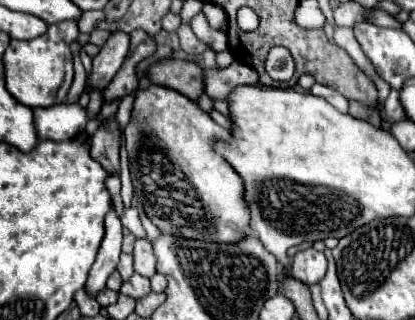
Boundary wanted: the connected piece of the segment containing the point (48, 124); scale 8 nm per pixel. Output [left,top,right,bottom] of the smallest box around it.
[35,104,87,140]

